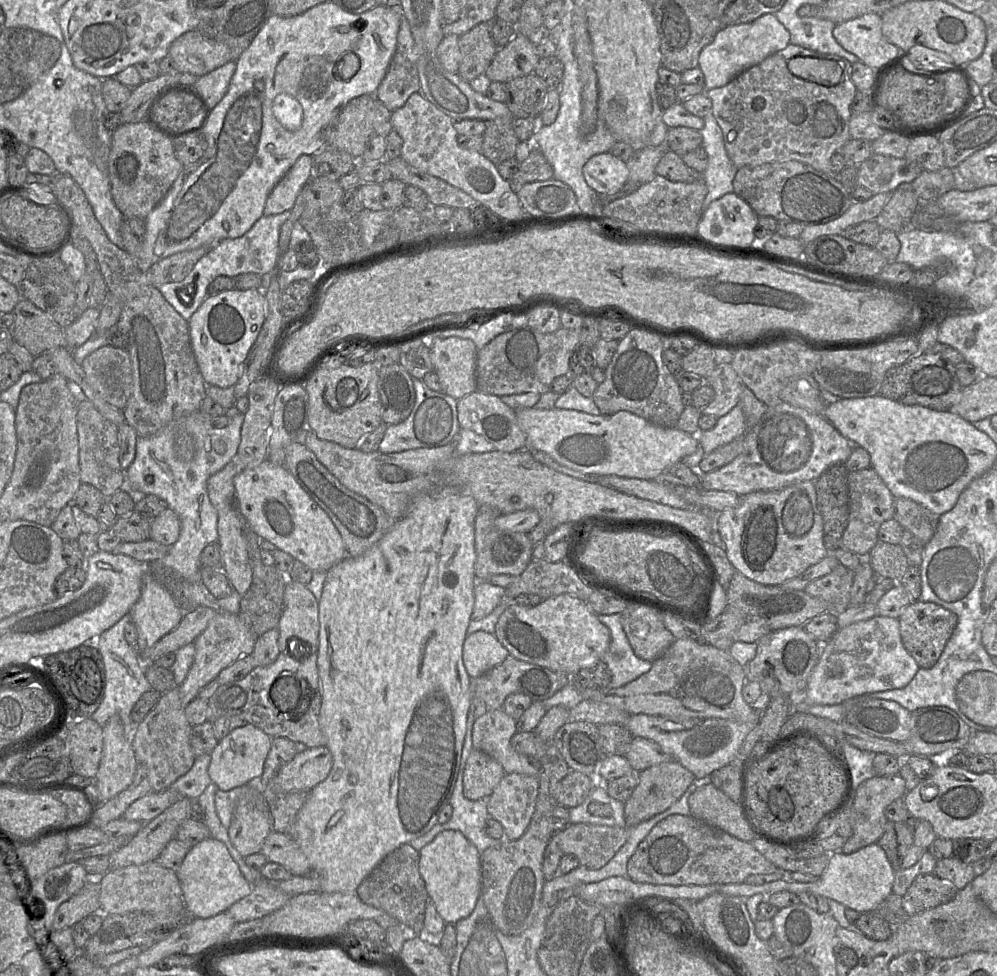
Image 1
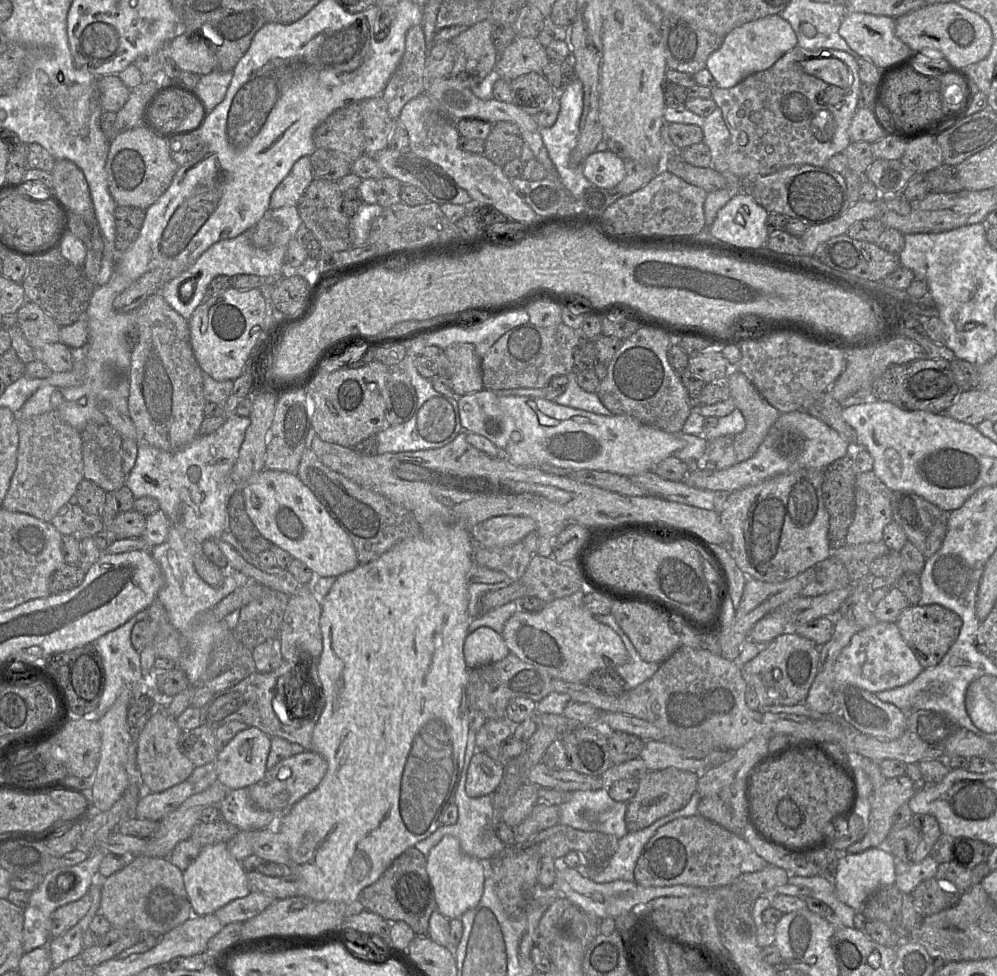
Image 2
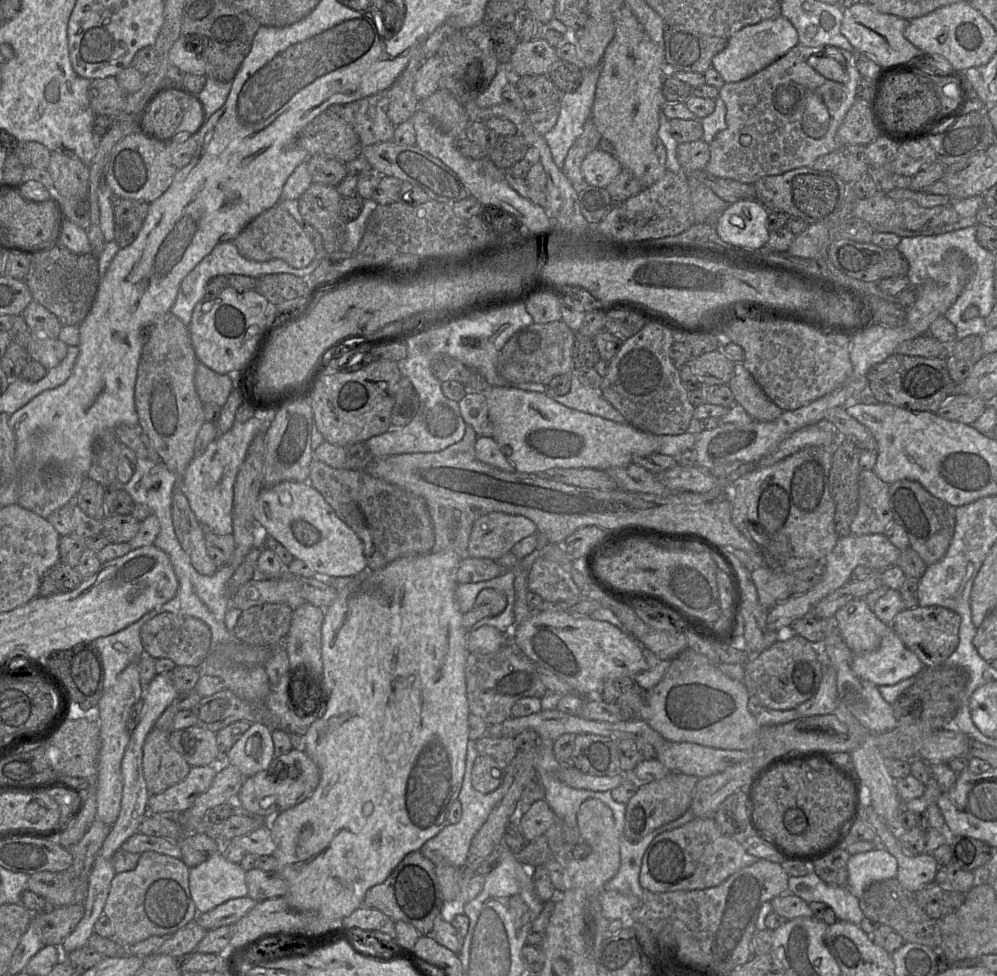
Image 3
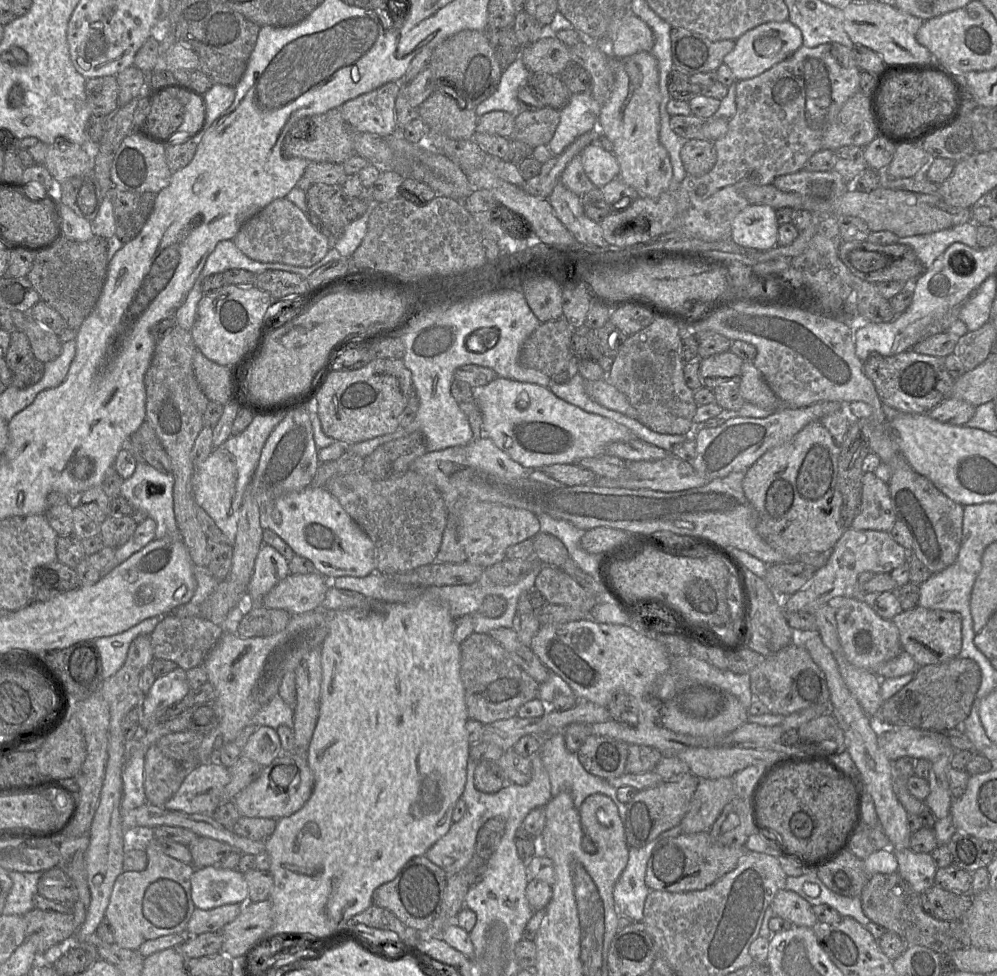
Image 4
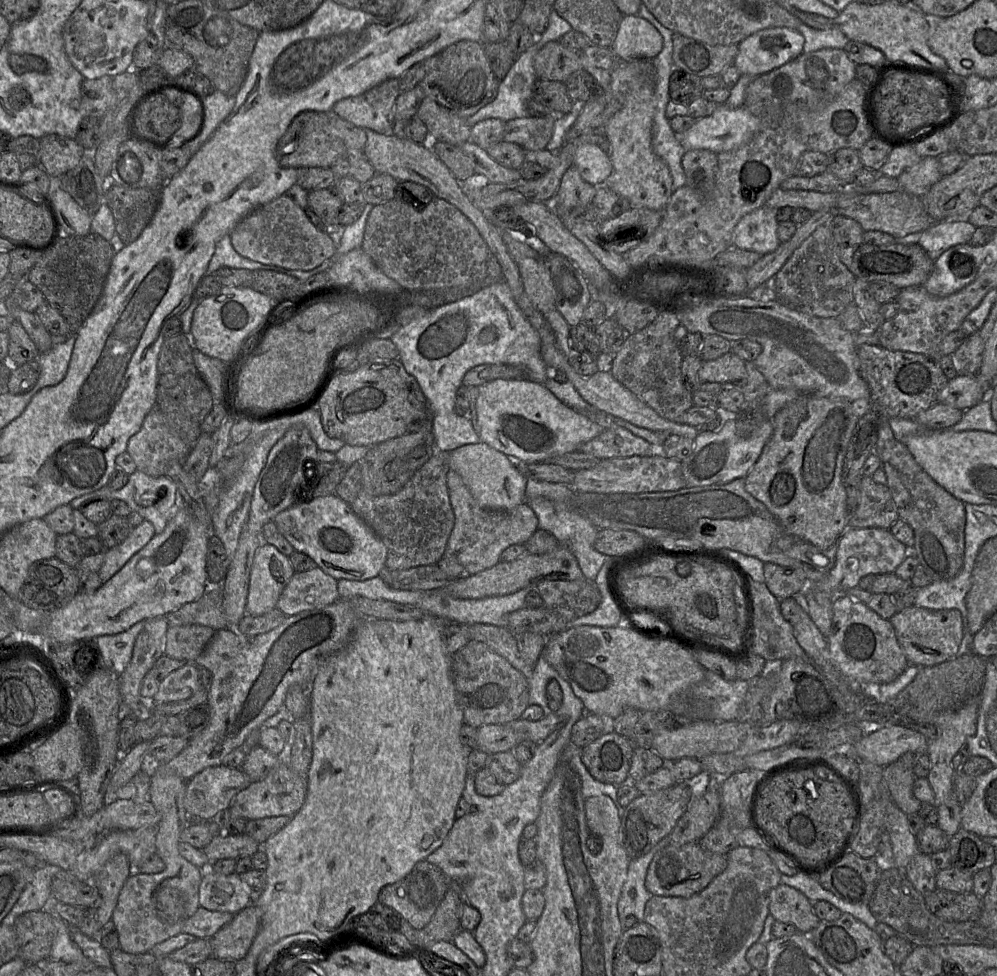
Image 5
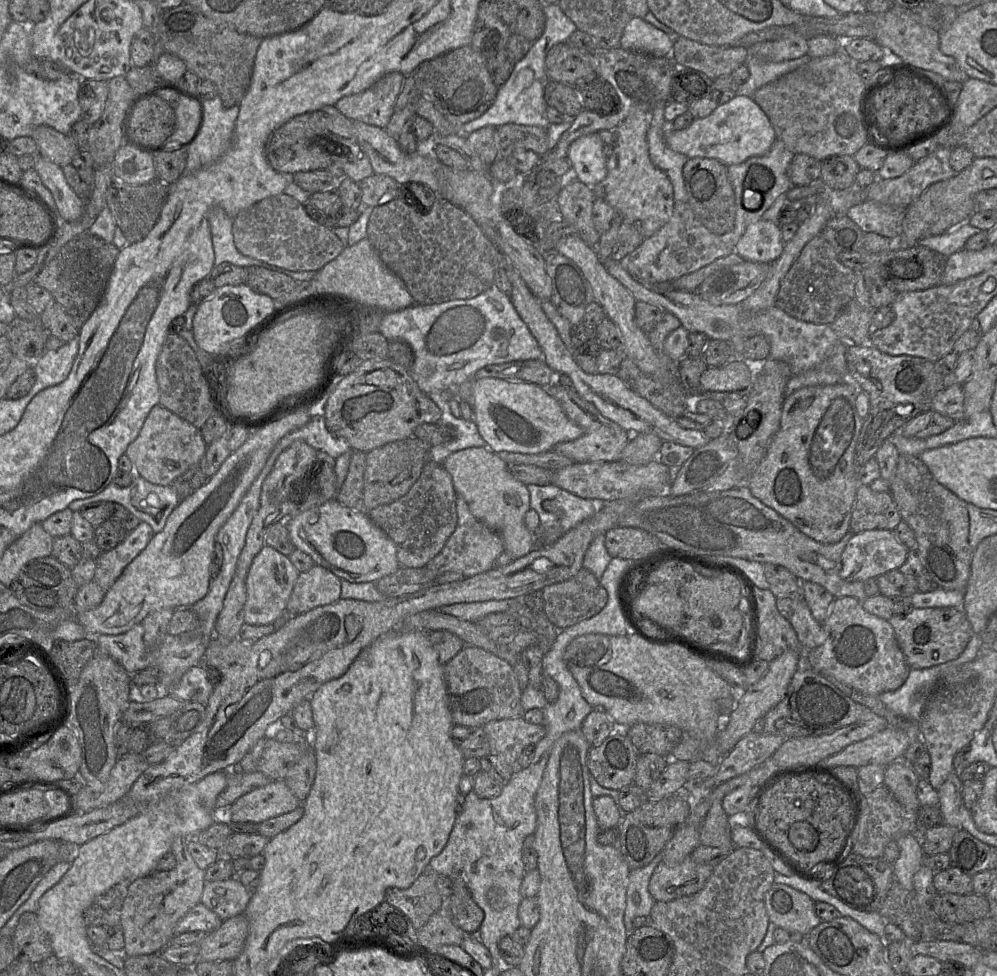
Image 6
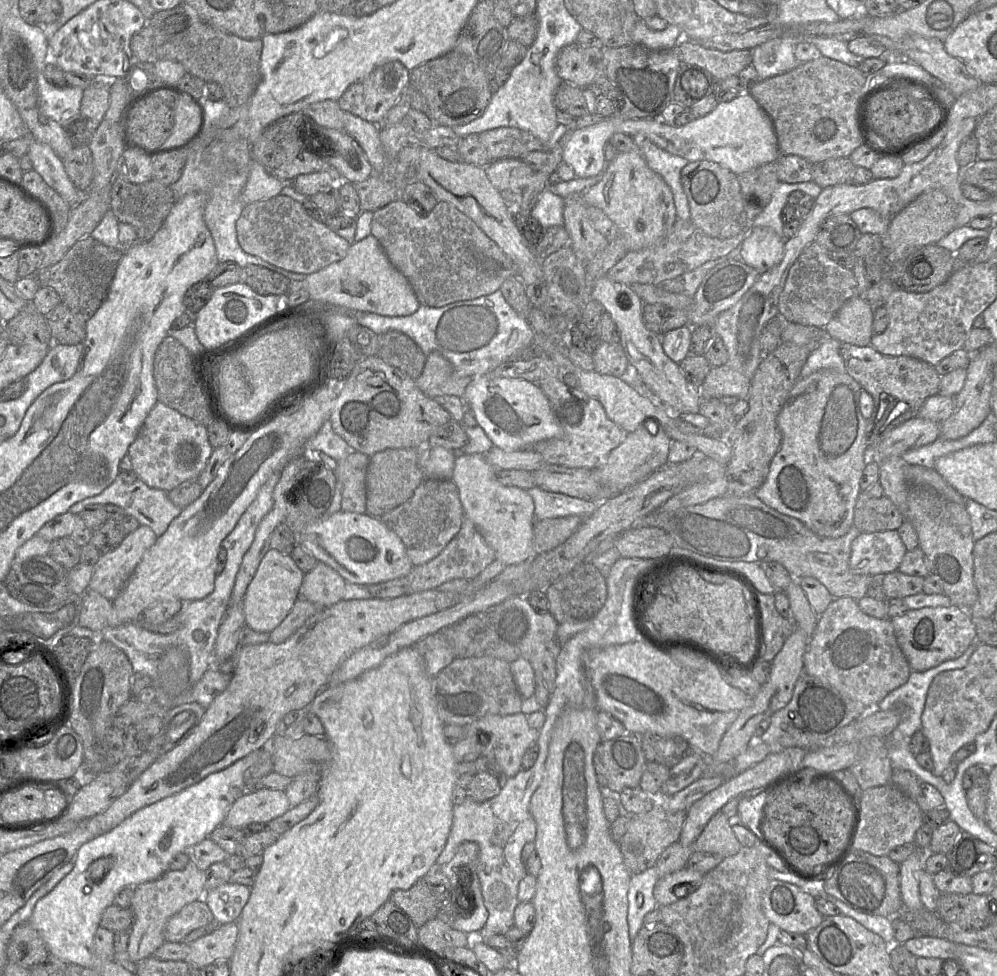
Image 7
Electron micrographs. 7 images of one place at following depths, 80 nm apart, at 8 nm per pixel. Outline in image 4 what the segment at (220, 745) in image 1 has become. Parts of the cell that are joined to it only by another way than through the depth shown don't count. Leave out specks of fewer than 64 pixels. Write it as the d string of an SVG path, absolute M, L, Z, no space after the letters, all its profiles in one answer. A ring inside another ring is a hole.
M260 726L248 739L241 756L266 767L282 753L277 730Z

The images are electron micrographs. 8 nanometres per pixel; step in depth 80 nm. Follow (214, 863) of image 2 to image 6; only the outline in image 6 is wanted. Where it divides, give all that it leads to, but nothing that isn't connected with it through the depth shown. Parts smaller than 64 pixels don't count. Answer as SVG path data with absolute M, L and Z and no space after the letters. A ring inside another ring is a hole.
M233 876L222 881L205 881L200 903L224 921L245 913L251 897L242 883Z

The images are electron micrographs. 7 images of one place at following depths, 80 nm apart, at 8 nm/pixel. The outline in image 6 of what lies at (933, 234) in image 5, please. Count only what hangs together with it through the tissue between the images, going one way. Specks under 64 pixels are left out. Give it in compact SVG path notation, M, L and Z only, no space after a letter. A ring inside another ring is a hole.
M964 222L945 233L923 238L917 245L927 247L948 257L951 254L964 249L966 241L973 235L978 234L981 229Z

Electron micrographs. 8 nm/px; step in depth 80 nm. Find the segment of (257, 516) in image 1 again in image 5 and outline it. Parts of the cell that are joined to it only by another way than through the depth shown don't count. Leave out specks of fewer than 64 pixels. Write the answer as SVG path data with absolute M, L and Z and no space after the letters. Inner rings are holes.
M335 493L293 505L273 522L296 551L310 556L325 573L338 579L367 580L385 568L387 547Z

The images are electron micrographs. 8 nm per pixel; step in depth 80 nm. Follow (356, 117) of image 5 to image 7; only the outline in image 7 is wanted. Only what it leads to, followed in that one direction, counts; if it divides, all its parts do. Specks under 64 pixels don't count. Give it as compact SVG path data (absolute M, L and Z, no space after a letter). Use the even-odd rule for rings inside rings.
M389 61L377 66L361 81L352 84L337 101L344 112L348 112L373 124L382 122L402 92L409 86L410 71L399 61Z

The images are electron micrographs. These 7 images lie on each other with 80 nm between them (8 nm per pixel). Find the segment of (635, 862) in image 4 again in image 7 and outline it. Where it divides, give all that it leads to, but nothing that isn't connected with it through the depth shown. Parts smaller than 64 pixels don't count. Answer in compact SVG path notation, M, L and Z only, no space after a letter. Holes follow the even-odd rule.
M656 865L630 878L628 889L627 922L631 942L644 926L644 917L647 913L659 908L653 895L655 883L658 880Z

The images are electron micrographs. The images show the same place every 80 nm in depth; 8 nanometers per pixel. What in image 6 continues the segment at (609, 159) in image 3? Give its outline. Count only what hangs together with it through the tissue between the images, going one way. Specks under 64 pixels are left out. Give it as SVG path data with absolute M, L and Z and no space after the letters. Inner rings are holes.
M598 132L573 141L566 156L571 164L570 176L591 187L601 182L607 175L608 158L603 154L604 145Z

